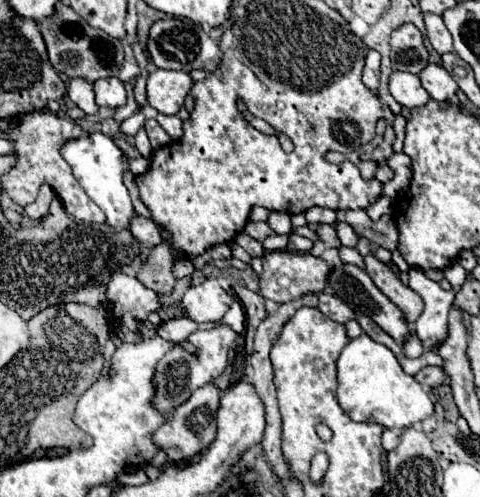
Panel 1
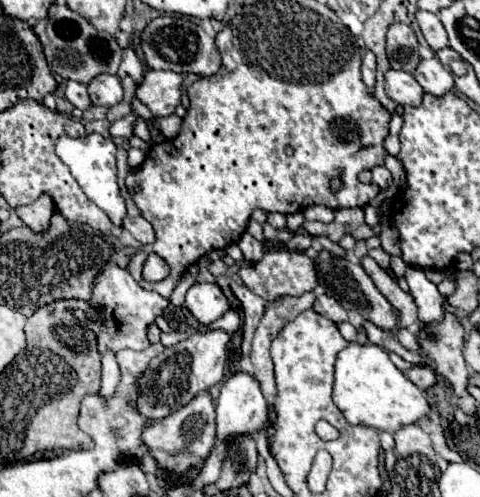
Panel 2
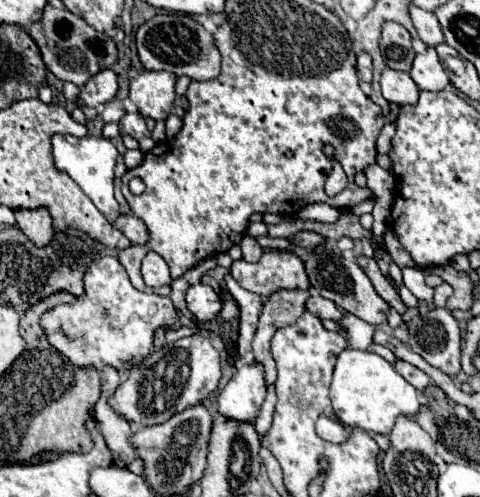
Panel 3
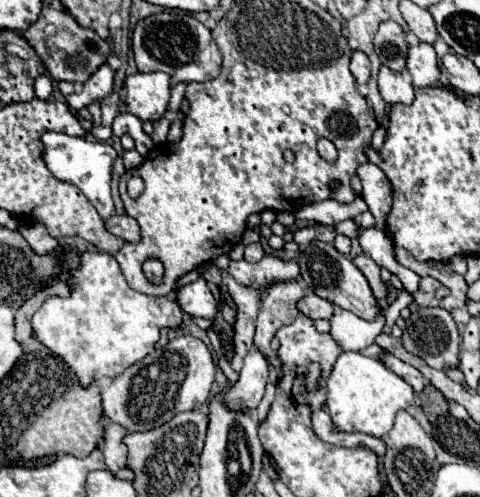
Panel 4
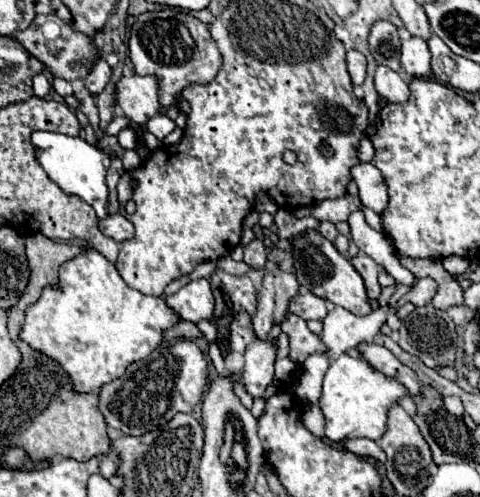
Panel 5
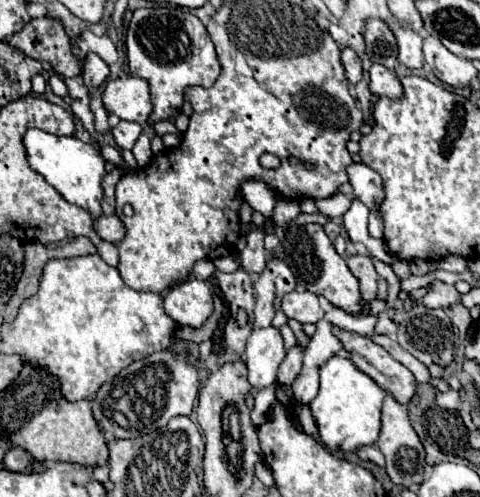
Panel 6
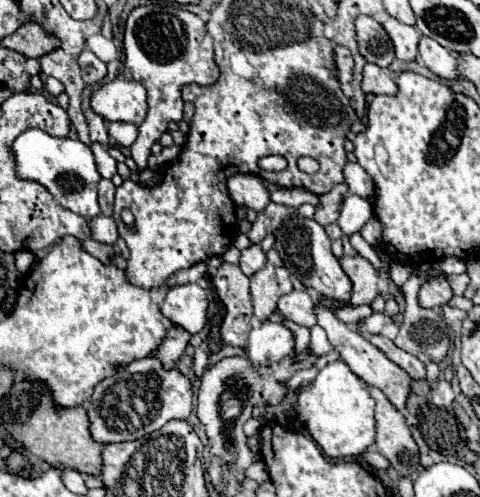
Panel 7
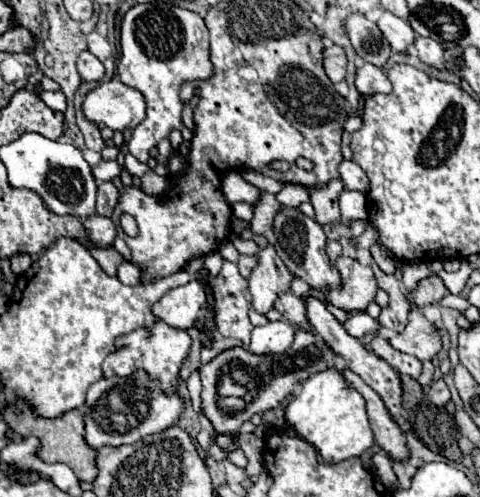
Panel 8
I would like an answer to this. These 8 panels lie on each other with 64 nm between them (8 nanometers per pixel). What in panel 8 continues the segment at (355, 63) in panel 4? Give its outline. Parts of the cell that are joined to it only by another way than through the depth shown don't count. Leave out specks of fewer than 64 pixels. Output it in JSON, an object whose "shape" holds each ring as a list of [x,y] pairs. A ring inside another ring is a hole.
{"shape":[[[340,46],[326,48],[324,68],[326,68],[326,72],[328,72],[328,76],[330,76],[330,80],[334,84],[338,84],[338,82],[342,82],[346,78],[346,64],[348,64],[348,60],[346,60],[344,48],[340,48]]]}

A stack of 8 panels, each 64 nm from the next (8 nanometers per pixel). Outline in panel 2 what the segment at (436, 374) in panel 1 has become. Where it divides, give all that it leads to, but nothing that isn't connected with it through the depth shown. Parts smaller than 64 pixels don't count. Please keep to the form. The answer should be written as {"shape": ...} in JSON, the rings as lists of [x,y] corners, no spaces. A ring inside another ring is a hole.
{"shape":[[[420,366],[420,368],[410,368],[406,372],[406,376],[418,386],[418,388],[430,388],[438,382],[438,376],[436,376],[436,370],[434,368],[428,368],[428,366]]]}

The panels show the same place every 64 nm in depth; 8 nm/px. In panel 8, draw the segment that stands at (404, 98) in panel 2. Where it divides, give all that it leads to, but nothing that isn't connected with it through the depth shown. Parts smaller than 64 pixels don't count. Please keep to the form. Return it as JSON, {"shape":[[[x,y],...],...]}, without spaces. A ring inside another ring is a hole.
{"shape":[[[368,62],[360,66],[356,72],[356,88],[362,96],[370,96],[376,92],[382,92],[382,94],[392,92],[392,84],[386,76],[386,70]]]}

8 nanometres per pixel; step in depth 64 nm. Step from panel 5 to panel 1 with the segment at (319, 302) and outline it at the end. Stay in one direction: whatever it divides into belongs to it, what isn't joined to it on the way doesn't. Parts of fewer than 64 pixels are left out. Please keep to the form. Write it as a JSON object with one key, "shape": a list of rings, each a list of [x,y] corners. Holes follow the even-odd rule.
{"shape":[[[324,292],[318,294],[318,298],[320,298],[318,308],[320,308],[328,318],[332,318],[332,320],[336,320],[336,322],[348,322],[348,320],[356,318],[354,310],[352,310],[348,304],[344,304],[340,298],[336,298],[336,296],[332,296],[332,294],[324,294]]]}

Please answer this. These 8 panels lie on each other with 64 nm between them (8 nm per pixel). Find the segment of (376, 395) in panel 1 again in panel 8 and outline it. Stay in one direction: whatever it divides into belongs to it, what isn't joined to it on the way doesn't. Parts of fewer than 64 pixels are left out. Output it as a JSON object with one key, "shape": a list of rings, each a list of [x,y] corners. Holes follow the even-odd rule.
{"shape":[[[326,368],[302,384],[302,392],[294,396],[286,408],[286,422],[302,438],[314,444],[326,462],[342,462],[346,458],[360,456],[374,444],[374,434],[366,414],[366,402],[338,368]]]}

